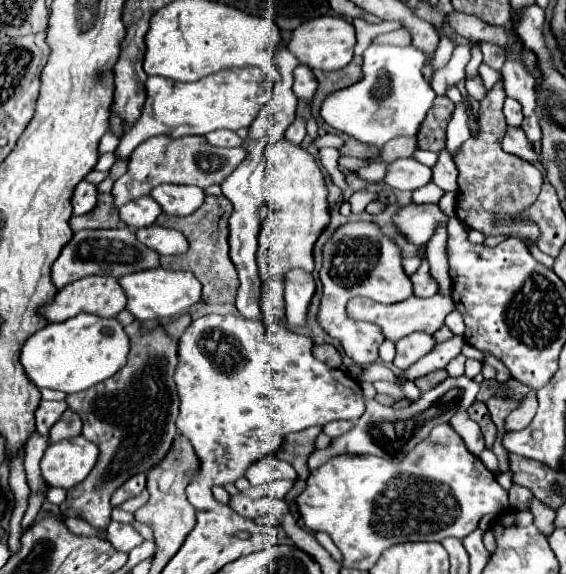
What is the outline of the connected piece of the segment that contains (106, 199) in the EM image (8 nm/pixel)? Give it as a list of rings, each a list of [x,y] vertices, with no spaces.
[[[111,193],[99,195],[99,203],[91,213],[81,215],[81,217],[71,217],[73,231],[79,231],[79,229],[115,229],[115,227],[127,227],[127,225],[121,223],[119,211],[113,205]]]

